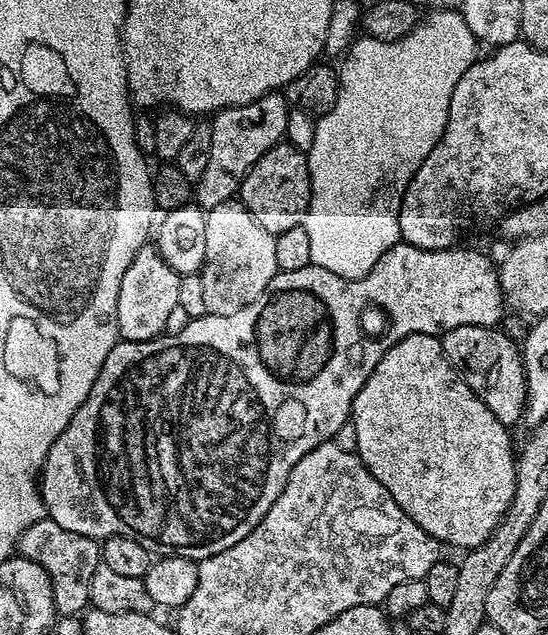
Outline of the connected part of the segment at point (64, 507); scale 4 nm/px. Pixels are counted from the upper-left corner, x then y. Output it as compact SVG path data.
M399 241L399 242L397 242L397 243L395 243L395 244L394 244L394 245L393 245L393 246L392 246L392 248L390 248L390 249L389 249L389 250L388 250L388 251L387 251L387 252L383 252L383 256L382 256L382 257L381 257L381 259L380 259L380 260L379 260L379 264L375 264L375 268L371 268L371 272L370 272L370 273L369 273L369 274L368 274L368 276L367 276L367 277L366 277L366 278L355 278L355 279L352 279L352 280L350 280L350 279L348 279L348 278L340 278L340 277L339 277L339 276L335 276L335 272L327 272L327 268L319 268L319 267L318 267L318 266L314 266L314 265L312 265L312 264L311 264L311 265L310 265L310 266L308 266L308 267L307 267L307 268L299 268L299 269L298 269L298 270L296 270L296 271L295 271L295 272L287 272L287 271L286 271L286 270L282 270L282 271L280 271L280 272L279 272L279 273L277 273L277 274L276 274L276 276L274 276L274 278L273 278L273 279L272 279L272 280L271 280L271 282L270 282L270 283L269 283L269 284L267 284L267 286L266 286L266 290L265 290L265 291L263 291L263 292L262 292L262 294L261 294L261 295L259 295L259 297L258 297L258 298L257 298L257 299L255 299L255 301L254 301L254 302L253 302L253 303L251 303L251 304L250 304L250 305L249 305L249 306L245 306L245 307L243 307L243 308L240 308L240 309L239 309L239 312L234 312L234 313L232 313L232 314L230 314L230 315L229 315L229 316L217 316L217 315L213 315L213 314L209 314L209 313L208 313L208 314L205 314L205 315L204 315L204 316L202 316L202 318L191 318L191 319L189 319L189 323L188 323L188 324L187 324L187 328L183 328L183 332L175 332L175 333L174 333L174 334L165 334L165 335L164 335L164 336L162 336L162 337L160 337L160 338L152 338L152 339L151 339L151 341L149 341L149 342L127 342L127 341L124 341L124 340L118 340L118 342L117 342L117 343L116 343L116 344L115 344L115 348L111 348L111 352L107 352L107 360L103 360L103 368L102 368L102 369L101 369L101 371L100 371L100 372L99 372L99 376L98 376L98 377L97 377L97 379L96 379L96 380L95 380L95 384L94 384L94 385L93 385L93 387L92 387L92 388L91 388L91 392L90 392L90 393L89 393L89 398L88 398L88 399L87 399L87 401L86 401L86 402L85 402L85 403L83 403L83 405L82 405L82 406L80 406L80 407L79 407L79 409L78 409L78 410L77 410L77 411L76 411L76 412L75 412L75 416L74 416L74 417L73 417L73 418L72 418L72 420L70 420L70 421L69 421L69 427L68 427L68 428L66 428L66 430L64 430L64 432L62 432L62 434L61 434L61 435L59 435L59 437L58 437L58 438L57 438L57 439L56 439L56 440L55 440L55 444L54 444L54 445L53 445L53 447L51 447L51 448L50 448L50 449L49 449L49 454L48 454L48 455L47 455L47 456L46 456L46 457L45 457L45 465L44 465L44 466L43 466L43 467L42 467L42 469L41 469L41 472L40 472L40 475L39 475L39 489L40 489L40 492L41 492L41 498L42 498L42 499L44 499L44 501L45 501L45 513L46 513L46 515L48 515L48 517L51 517L51 518L53 518L53 519L54 519L54 520L55 520L55 524L59 524L59 525L60 525L60 526L62 526L62 527L63 527L63 528L67 528L67 532L79 532L79 536L87 536L87 537L88 537L88 538L95 538L95 539L98 539L98 540L104 540L104 539L106 539L106 538L110 538L110 536L112 536L112 535L113 535L113 534L114 534L114 535L115 535L115 536L127 536L127 537L128 537L128 538L130 538L130 539L131 539L131 540L135 540L135 541L136 541L136 542L137 542L137 543L139 543L139 544L143 544L143 548L147 548L147 549L148 549L148 550L149 550L149 552L150 552L150 554L152 554L152 555L154 555L154 556L168 556L168 555L170 555L170 554L177 554L177 555L179 555L179 557L181 557L181 558L191 558L191 559L194 559L194 560L200 560L200 559L203 559L203 558L210 558L210 557L211 557L211 556L215 556L215 555L216 555L216 554L218 554L218 553L219 553L219 552L227 552L227 548L235 548L235 544L239 544L239 540L243 540L243 536L247 536L247 535L248 535L248 534L249 534L249 533L250 533L250 532L252 532L252 530L253 530L253 529L254 529L254 528L255 528L255 524L259 524L259 520L263 520L263 516L267 516L267 512L268 512L268 511L269 511L269 509L270 509L270 508L271 508L271 504L275 504L275 500L279 500L279 492L283 492L283 488L284 488L284 487L285 487L285 485L286 485L286 484L287 484L287 480L288 480L288 479L289 479L289 473L290 473L290 472L291 472L291 471L293 471L293 469L294 469L294 468L295 468L295 464L299 464L299 460L303 460L303 456L307 456L307 452L311 452L311 451L312 451L312 450L314 450L314 449L315 449L315 447L317 447L317 446L318 446L318 445L319 445L319 444L323 444L323 443L324 443L324 442L328 442L328 441L330 441L330 440L333 440L333 439L334 439L334 438L335 438L335 436L336 436L336 433L337 433L337 432L339 432L339 428L342 428L342 426L343 426L343 424L344 424L344 423L345 423L345 422L347 422L347 421L350 421L350 418L351 418L351 415L352 415L352 413L353 413L353 401L354 401L354 400L355 400L355 396L359 396L359 388L363 388L363 384L364 384L364 383L365 383L365 381L366 381L366 380L367 380L367 376L371 376L371 372L375 372L375 364L379 364L379 360L383 360L383 356L384 356L384 355L385 355L385 354L386 354L386 353L387 353L387 351L389 351L389 350L390 350L390 349L391 349L391 348L392 348L392 347L393 347L393 346L394 346L394 345L395 345L395 344L399 344L399 340L403 340L403 339L404 339L404 338L406 338L406 337L407 337L407 336L411 336L411 335L412 335L412 334L432 334L432 335L434 335L434 336L437 336L437 335L440 335L440 334L441 334L441 333L442 333L442 332L444 332L444 331L447 331L447 330L454 330L454 329L455 329L455 328L459 328L459 327L460 327L460 326L466 326L466 325L467 325L467 324L475 324L475 325L476 325L476 326L492 326L492 327L496 327L496 326L497 326L497 325L498 325L498 323L500 323L500 322L497 322L497 321L499 321L499 320L500 320L500 318L501 318L501 317L503 317L503 316L504 316L504 314L507 314L507 307L506 307L506 305L505 305L505 298L504 298L504 296L502 296L502 294L501 294L501 280L500 280L500 277L499 277L499 270L498 270L498 267L497 267L497 266L496 266L496 265L495 265L495 262L492 262L492 260L491 260L491 259L489 259L489 258L488 258L488 256L487 256L487 255L485 255L485 254L480 254L480 252L479 252L479 251L477 251L477 250L461 250L461 249L462 249L462 248L450 248L450 249L448 249L448 250L420 250L420 249L419 249L419 248L415 248L415 247L414 247L414 246L413 246L413 245L412 245L412 244L410 244L410 242L403 242L403 241Z

